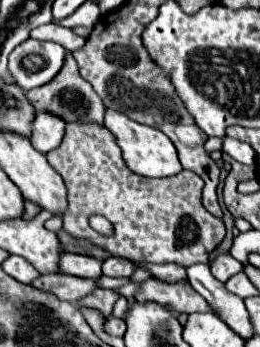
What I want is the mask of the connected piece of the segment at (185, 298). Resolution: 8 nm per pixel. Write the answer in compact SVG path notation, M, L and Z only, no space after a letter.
M148 278L146 282L142 282L142 290L136 294L136 300L154 300L160 304L168 304L178 314L212 310L210 304L190 288L188 280L182 280L182 284L166 284L162 280Z

